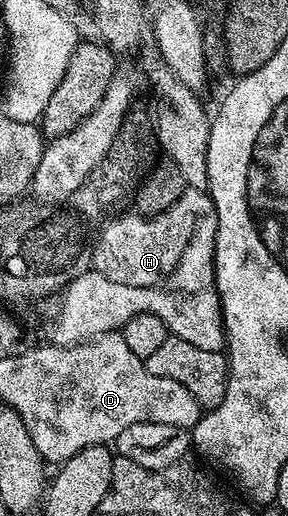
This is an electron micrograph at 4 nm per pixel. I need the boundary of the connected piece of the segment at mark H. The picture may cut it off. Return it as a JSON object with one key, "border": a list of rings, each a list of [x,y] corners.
{"border":[[[187,186],[184,194],[180,194],[180,198],[176,198],[176,202],[168,206],[168,210],[155,216],[133,215],[118,216],[115,220],[107,219],[107,224],[103,223],[97,229],[96,239],[92,244],[93,271],[112,278],[112,282],[124,282],[128,286],[141,288],[166,288],[170,292],[199,292],[213,285],[218,219],[209,191]]]}

